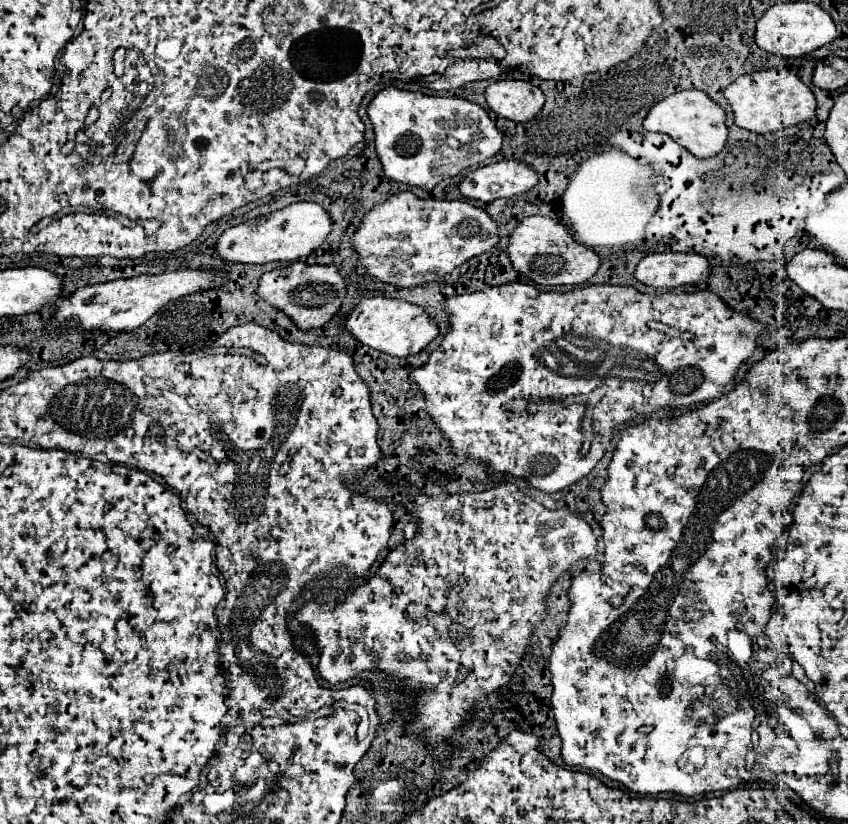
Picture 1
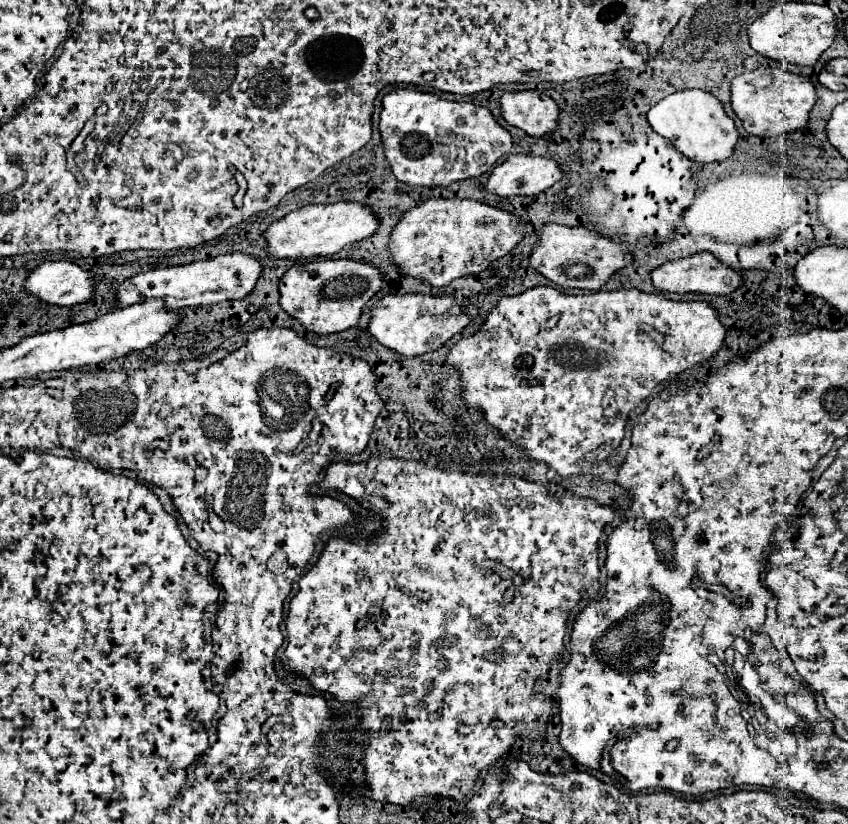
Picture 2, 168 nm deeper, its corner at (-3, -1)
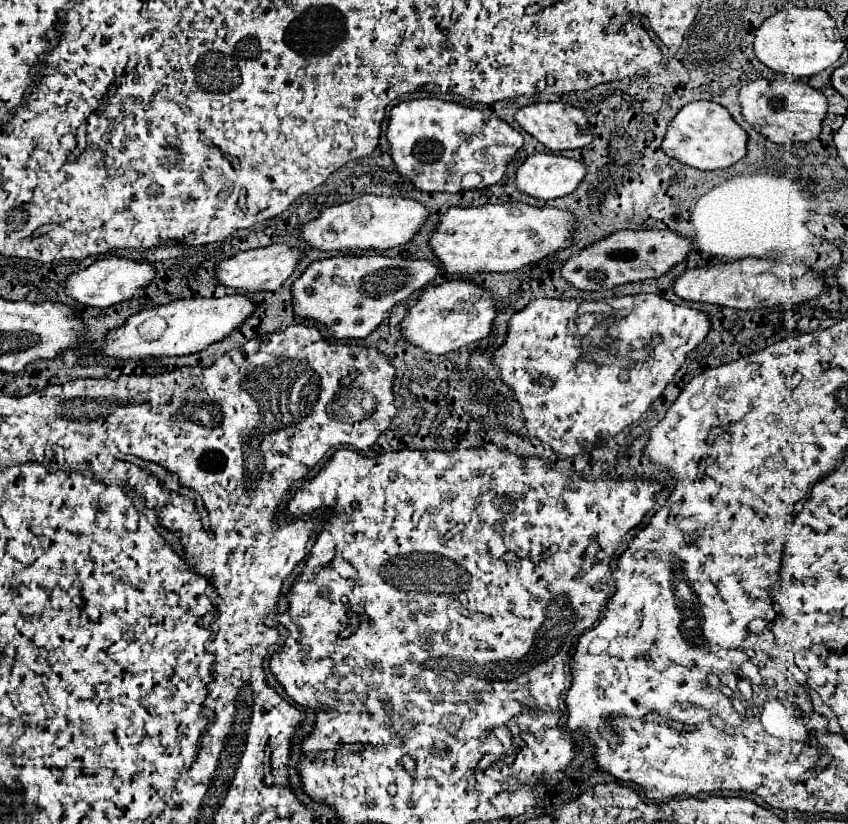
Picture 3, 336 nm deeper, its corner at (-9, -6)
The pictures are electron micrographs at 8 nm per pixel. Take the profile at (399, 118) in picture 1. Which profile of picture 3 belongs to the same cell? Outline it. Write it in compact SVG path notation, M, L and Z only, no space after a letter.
M422 98L422 100L406 100L396 104L390 110L388 122L388 142L390 156L398 168L398 172L408 178L418 190L424 192L460 192L462 176L466 172L478 172L482 176L484 186L496 184L504 172L508 162L522 146L522 136L510 124L500 120L494 112L482 112L478 108L470 108L458 102L444 102L438 98Z

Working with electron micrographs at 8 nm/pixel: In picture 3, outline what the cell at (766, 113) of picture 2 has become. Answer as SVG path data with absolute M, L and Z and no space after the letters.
M754 80L748 82L746 86L740 88L738 92L740 104L742 104L742 116L744 120L760 132L764 138L776 142L776 144L786 144L786 142L810 142L820 134L820 124L826 116L826 96L820 90L814 90L810 84L804 84L800 80L790 80L790 82L772 82L768 86L768 80Z

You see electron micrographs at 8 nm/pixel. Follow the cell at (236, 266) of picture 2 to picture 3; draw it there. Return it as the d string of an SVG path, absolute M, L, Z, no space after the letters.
M274 244L274 246L268 246L268 248L254 248L254 250L246 250L246 252L232 256L232 258L222 260L214 270L214 278L220 286L238 290L242 294L274 292L294 272L300 258L302 258L300 250L290 248L286 244Z

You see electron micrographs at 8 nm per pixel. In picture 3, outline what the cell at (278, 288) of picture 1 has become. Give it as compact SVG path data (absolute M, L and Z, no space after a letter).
M336 256L312 262L292 284L294 314L304 320L316 320L336 338L366 338L386 318L390 308L406 300L416 290L428 286L438 266L426 260L372 256Z

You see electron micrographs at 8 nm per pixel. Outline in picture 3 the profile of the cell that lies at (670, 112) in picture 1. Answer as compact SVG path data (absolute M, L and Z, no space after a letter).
M690 102L678 110L678 114L668 124L666 136L662 140L662 150L666 156L692 166L696 170L718 170L728 168L746 154L748 134L734 122L728 110L716 102Z

